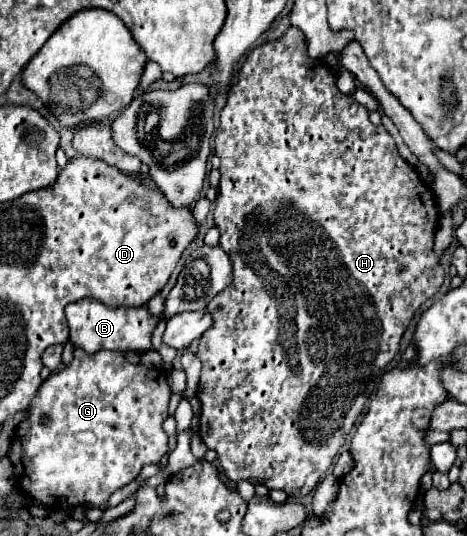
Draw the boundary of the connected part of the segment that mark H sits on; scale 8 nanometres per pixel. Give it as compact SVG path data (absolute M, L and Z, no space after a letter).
M297 28L287 30L277 42L259 44L249 52L239 70L237 84L231 86L227 104L221 110L215 154L221 158L221 184L213 212L215 226L221 234L219 246L229 254L233 264L233 282L209 302L207 308L213 314L215 324L203 334L197 350L197 356L203 362L197 390L197 398L201 400L199 436L209 450L217 452L217 462L229 480L249 480L251 484L263 484L269 490L285 490L291 498L305 496L319 484L341 450L383 374L381 368L395 358L401 336L411 324L415 312L425 300L435 296L443 284L445 272L433 252L433 238L439 222L435 196L433 190L421 182L417 170L399 154L391 134L381 124L371 124L365 106L339 92L335 86L335 72L331 68L327 70L323 60L311 60L307 56L305 38Z

